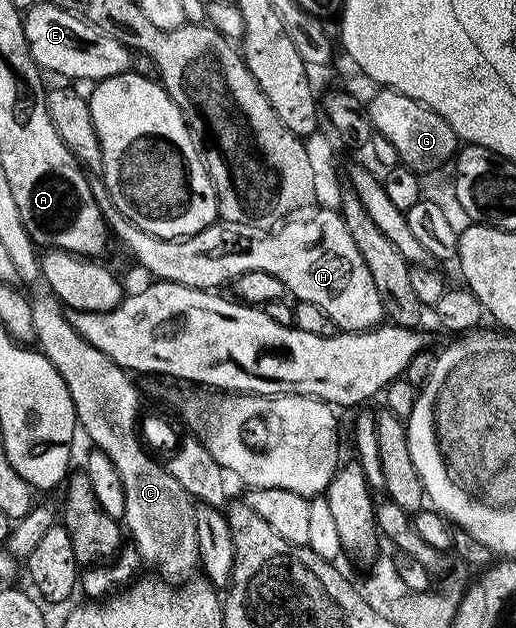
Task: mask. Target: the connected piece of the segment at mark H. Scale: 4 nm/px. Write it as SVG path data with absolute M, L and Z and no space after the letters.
M100 172L87 173L87 182L93 199L97 201L104 221L108 225L110 234L115 236L127 247L134 259L149 273L151 277L160 281L181 283L183 286L197 287L198 289L214 290L221 284L234 282L236 278L249 271L266 271L281 280L284 290L298 302L311 303L319 308L334 321L340 332L360 333L374 329L382 324L385 314L377 287L369 267L357 249L353 237L349 235L348 227L338 210L323 208L318 205L298 206L289 213L286 219L276 228L275 233L261 235L248 239L242 226L233 226L226 223L216 223L202 229L197 235L186 238L164 238L146 232L137 227L113 203L107 184L103 181Z

